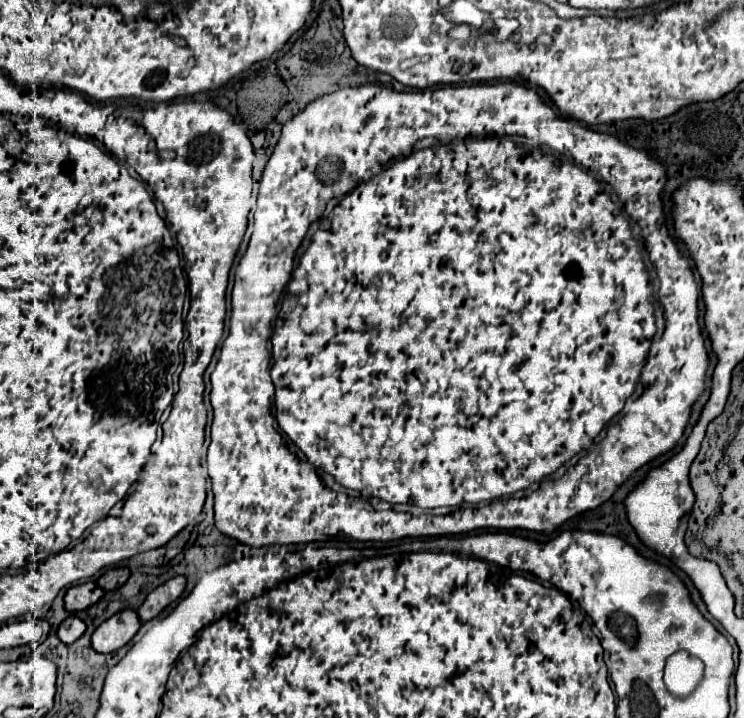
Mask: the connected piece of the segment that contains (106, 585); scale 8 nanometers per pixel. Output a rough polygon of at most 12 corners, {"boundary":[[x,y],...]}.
{"boundary":[[112,568],[98,578],[102,590],[122,586],[130,576],[128,568]]}

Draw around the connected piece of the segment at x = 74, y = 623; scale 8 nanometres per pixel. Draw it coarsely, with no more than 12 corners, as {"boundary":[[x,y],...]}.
{"boundary":[[68,616],[58,626],[58,638],[72,644],[86,630],[78,616]]}

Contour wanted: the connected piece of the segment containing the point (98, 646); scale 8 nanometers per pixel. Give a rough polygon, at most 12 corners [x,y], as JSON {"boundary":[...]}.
{"boundary":[[136,610],[116,612],[92,632],[92,648],[108,654],[140,628]]}

